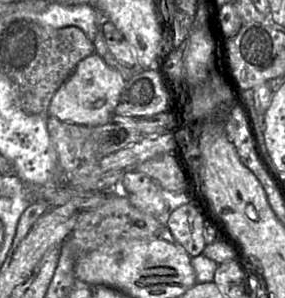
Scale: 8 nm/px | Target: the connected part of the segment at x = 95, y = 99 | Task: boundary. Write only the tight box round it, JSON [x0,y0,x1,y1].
[47,52,124,126]

